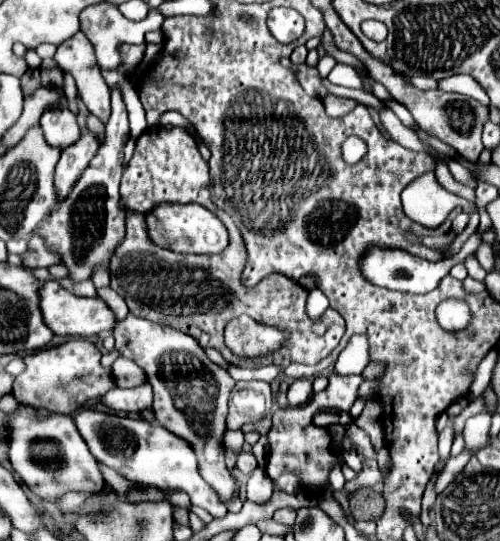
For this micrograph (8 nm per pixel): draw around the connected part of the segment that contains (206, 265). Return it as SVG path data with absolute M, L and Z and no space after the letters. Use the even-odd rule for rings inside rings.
M130 217L128 227L130 229L126 231L126 241L118 247L118 253L114 253L114 261L110 263L110 287L124 297L130 313L134 313L136 317L152 319L156 323L190 333L202 347L208 345L218 349L222 357L232 363L282 361L284 367L290 363L314 365L330 355L330 351L340 343L344 335L342 315L328 307L320 321L314 321L306 313L308 291L294 279L282 273L274 273L254 289L248 289L240 283L240 271L244 269L248 253L244 239L236 227L228 227L230 245L222 253L190 255L188 261L172 261L172 251L156 247L148 239L144 219ZM238 315L250 315L262 325L272 325L280 331L288 331L288 341L268 359L236 357L224 343L224 327Z

